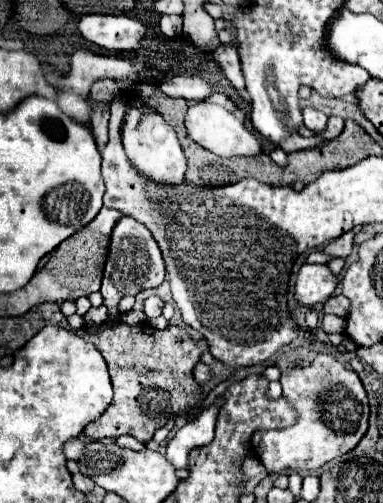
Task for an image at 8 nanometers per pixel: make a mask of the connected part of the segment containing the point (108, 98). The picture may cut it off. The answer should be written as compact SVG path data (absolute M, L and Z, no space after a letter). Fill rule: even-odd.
M104 79L92 85L89 96L96 101L110 103L119 92L119 88L115 81Z

